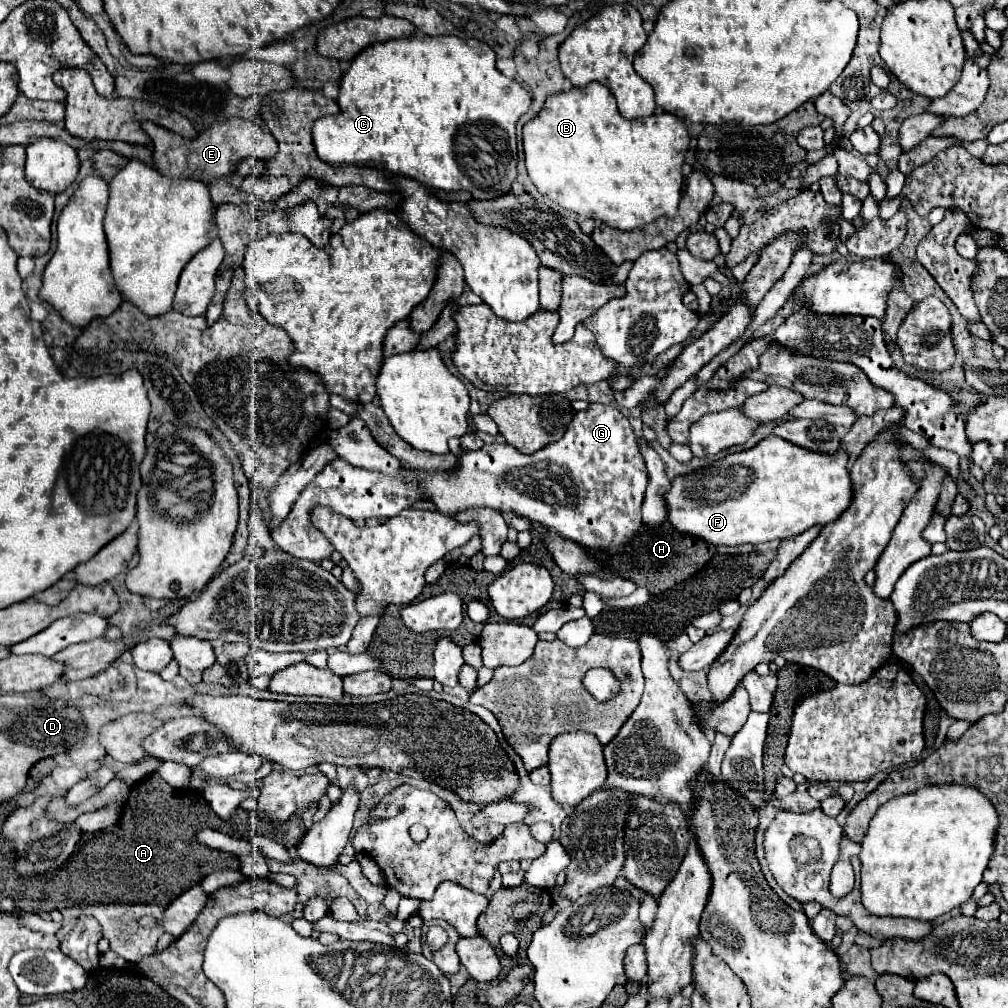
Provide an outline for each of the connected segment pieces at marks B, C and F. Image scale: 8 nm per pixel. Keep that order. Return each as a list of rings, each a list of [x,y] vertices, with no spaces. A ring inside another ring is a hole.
[[[589,83],[587,87],[573,87],[571,91],[549,95],[543,109],[523,125],[523,149],[527,173],[545,197],[577,215],[629,231],[661,215],[675,213],[681,199],[681,165],[689,149],[689,133],[685,123],[671,113],[653,113],[645,119],[623,119],[611,91],[601,83]]]
[[[437,35],[437,37],[403,37],[395,41],[383,41],[383,43],[373,43],[371,47],[365,47],[353,61],[347,73],[341,77],[341,87],[339,87],[339,97],[337,105],[341,107],[339,115],[327,115],[323,119],[317,119],[313,123],[313,145],[317,155],[333,165],[339,163],[361,163],[361,161],[381,161],[387,171],[411,177],[419,181],[425,187],[435,187],[443,191],[471,191],[475,199],[493,199],[495,191],[507,193],[511,189],[511,183],[517,177],[517,137],[515,137],[515,125],[517,119],[529,109],[531,105],[531,93],[517,83],[515,79],[505,77],[499,73],[495,67],[495,51],[477,39],[459,39],[455,35]],[[481,191],[489,191],[489,195],[481,195]]]
[[[769,435],[767,439],[759,441],[755,447],[751,449],[745,449],[745,451],[739,451],[739,453],[731,453],[719,461],[713,461],[709,463],[707,467],[701,467],[697,471],[691,471],[687,475],[677,475],[673,481],[671,481],[671,487],[669,491],[663,495],[667,499],[667,521],[683,535],[689,535],[689,537],[695,537],[695,539],[701,539],[709,545],[727,545],[727,547],[735,547],[735,545],[745,545],[745,543],[751,543],[751,545],[759,545],[759,543],[767,543],[767,541],[773,541],[773,539],[789,539],[789,537],[795,537],[803,531],[807,531],[809,527],[813,525],[827,525],[831,521],[835,521],[851,503],[851,479],[849,479],[849,471],[847,471],[847,455],[845,453],[835,453],[835,455],[823,455],[823,453],[813,453],[813,451],[807,451],[803,447],[797,447],[789,441],[783,441],[775,435]]]

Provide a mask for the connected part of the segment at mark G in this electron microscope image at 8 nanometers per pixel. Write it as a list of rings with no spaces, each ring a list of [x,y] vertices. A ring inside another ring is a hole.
[[[591,403],[585,411],[577,411],[575,419],[567,433],[531,455],[519,453],[511,445],[483,445],[479,451],[461,451],[459,443],[453,441],[453,453],[457,457],[457,465],[451,471],[419,471],[411,467],[401,467],[399,475],[387,477],[379,471],[359,469],[343,459],[331,461],[299,495],[295,505],[291,507],[283,525],[275,527],[271,533],[273,541],[293,557],[299,559],[329,559],[333,553],[333,545],[325,541],[323,531],[311,523],[311,511],[317,505],[335,509],[335,513],[353,519],[367,519],[367,517],[395,517],[399,511],[409,509],[417,501],[431,501],[439,513],[447,517],[455,517],[461,511],[475,509],[475,507],[489,507],[501,513],[511,513],[517,517],[525,517],[529,521],[543,523],[547,529],[561,533],[563,537],[583,543],[587,547],[601,547],[607,551],[621,551],[639,531],[641,525],[641,503],[645,491],[645,463],[639,455],[639,445],[635,441],[635,433],[627,421],[627,417],[609,405]]]

